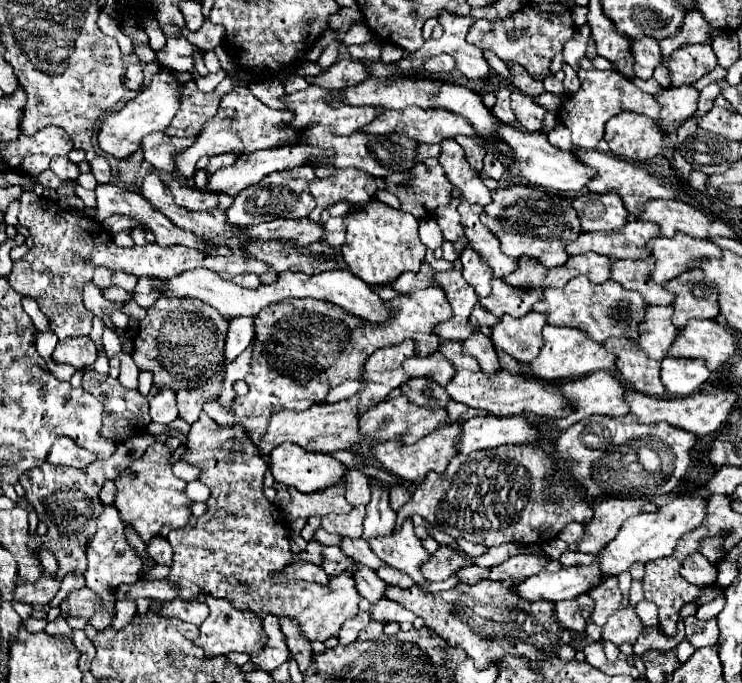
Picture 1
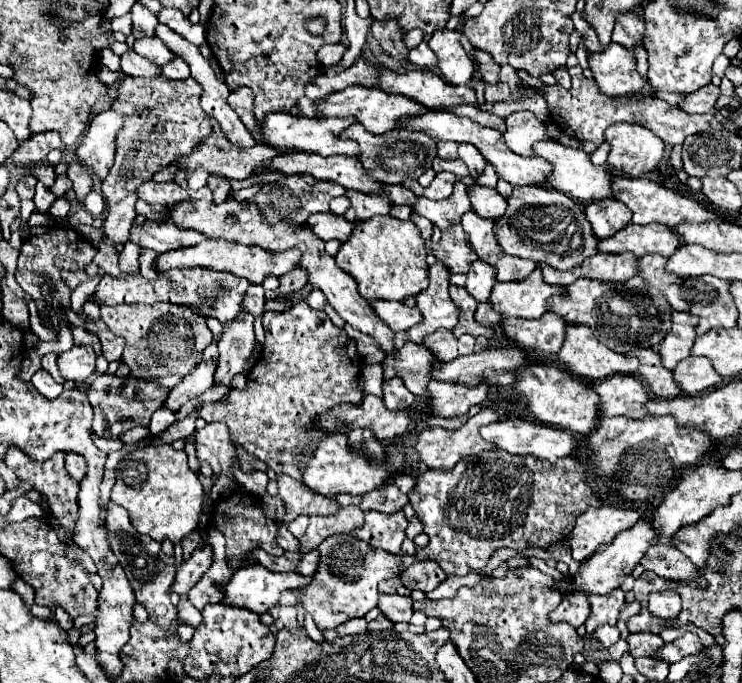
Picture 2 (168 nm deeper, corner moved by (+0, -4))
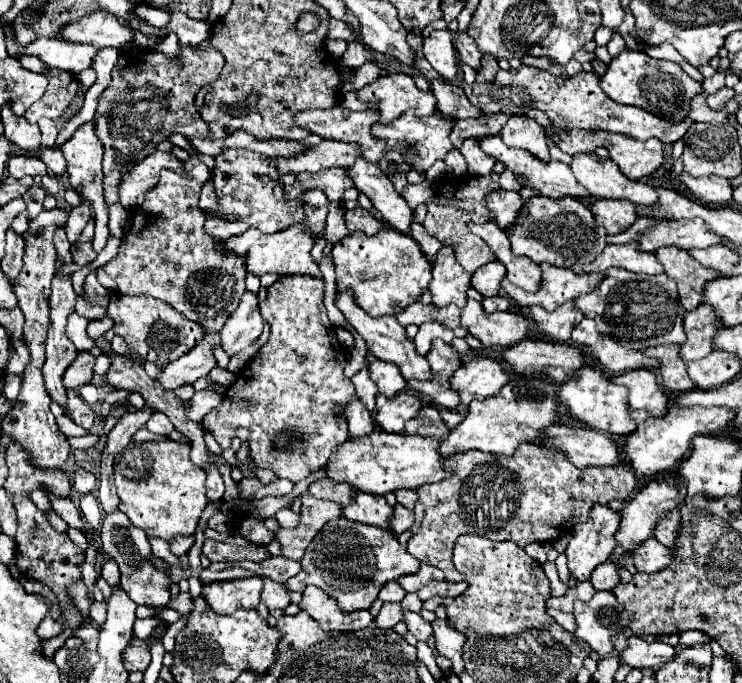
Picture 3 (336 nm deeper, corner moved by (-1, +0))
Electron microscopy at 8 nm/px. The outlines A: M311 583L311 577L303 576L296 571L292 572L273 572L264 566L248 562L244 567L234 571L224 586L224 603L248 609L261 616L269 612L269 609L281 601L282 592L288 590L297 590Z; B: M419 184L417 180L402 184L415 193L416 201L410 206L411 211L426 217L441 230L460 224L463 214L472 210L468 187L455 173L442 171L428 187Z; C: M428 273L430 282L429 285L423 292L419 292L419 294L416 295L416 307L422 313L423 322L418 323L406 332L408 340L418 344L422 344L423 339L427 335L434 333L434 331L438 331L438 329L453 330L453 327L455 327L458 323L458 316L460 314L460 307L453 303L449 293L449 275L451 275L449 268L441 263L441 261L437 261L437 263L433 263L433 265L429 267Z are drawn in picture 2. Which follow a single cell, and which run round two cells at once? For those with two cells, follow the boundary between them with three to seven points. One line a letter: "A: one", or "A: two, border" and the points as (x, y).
A: one
B: two, border (457, 179), (453, 182), (450, 195), (445, 198), (433, 199), (424, 195), (416, 196)
C: one

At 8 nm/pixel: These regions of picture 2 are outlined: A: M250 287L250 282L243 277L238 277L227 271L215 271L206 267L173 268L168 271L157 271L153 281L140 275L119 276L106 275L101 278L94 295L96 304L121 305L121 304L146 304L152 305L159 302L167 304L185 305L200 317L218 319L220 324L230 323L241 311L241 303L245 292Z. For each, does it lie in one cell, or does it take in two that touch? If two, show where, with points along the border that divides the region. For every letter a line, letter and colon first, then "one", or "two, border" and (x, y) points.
A: one

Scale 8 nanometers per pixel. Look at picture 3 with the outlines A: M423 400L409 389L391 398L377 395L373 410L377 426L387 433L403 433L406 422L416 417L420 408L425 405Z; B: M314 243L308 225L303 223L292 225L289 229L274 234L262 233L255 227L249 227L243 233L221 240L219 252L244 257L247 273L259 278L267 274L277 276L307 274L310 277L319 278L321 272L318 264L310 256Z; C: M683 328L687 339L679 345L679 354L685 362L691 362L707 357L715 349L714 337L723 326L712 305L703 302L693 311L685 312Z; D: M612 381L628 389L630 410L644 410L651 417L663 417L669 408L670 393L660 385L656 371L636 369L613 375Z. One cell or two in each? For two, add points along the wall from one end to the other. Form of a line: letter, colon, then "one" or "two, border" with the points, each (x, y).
A: one
B: one
C: one
D: one

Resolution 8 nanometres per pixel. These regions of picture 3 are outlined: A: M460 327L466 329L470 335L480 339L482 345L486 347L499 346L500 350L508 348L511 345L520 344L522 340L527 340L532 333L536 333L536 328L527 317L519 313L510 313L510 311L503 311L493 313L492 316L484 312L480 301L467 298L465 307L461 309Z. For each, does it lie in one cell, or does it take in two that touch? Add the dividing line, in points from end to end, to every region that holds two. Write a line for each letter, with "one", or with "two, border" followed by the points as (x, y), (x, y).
A: one

